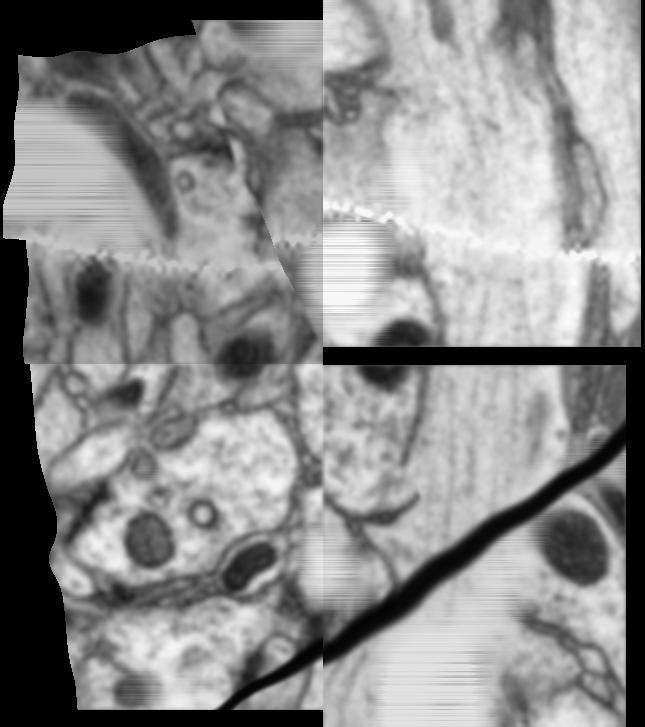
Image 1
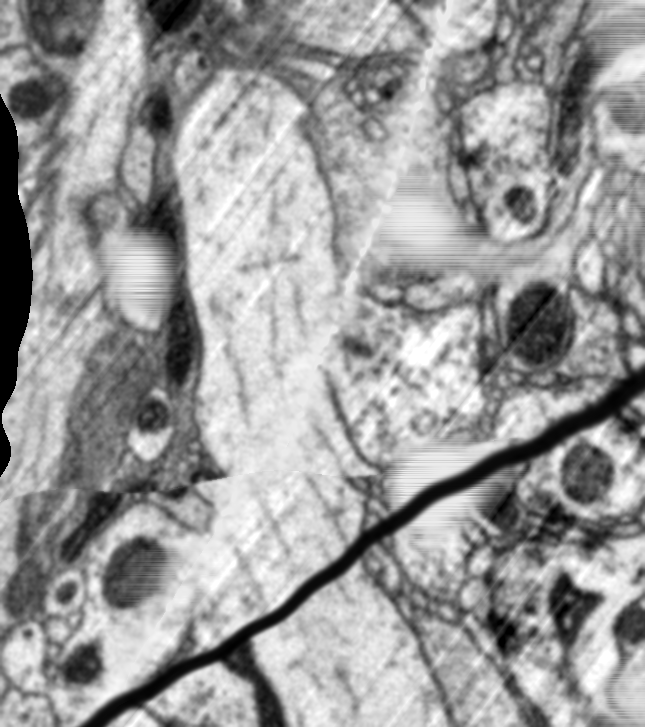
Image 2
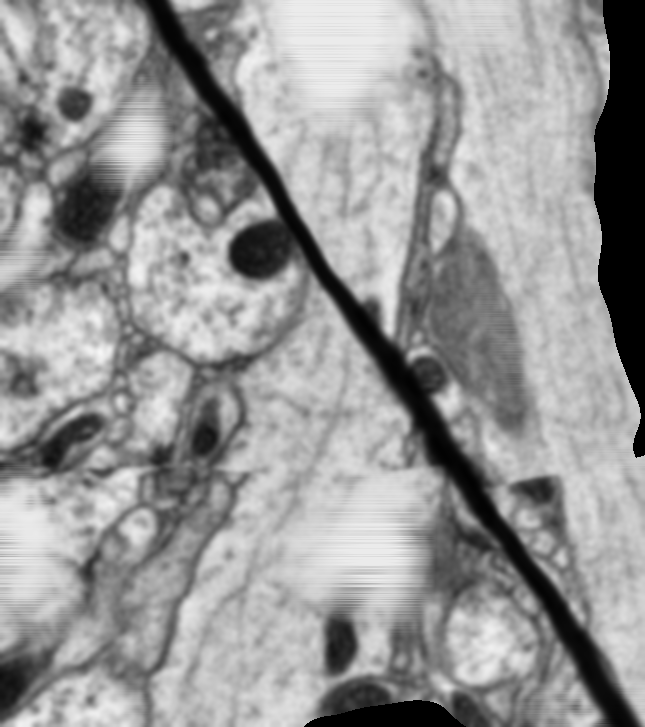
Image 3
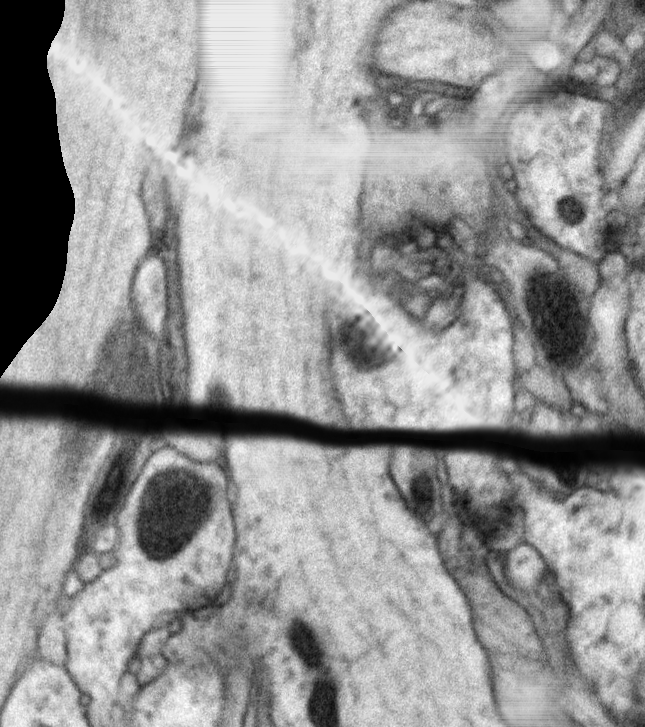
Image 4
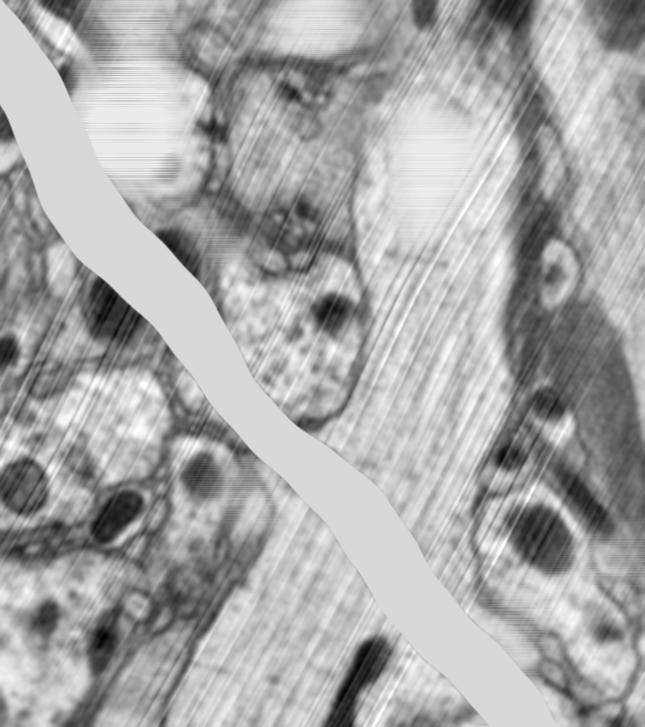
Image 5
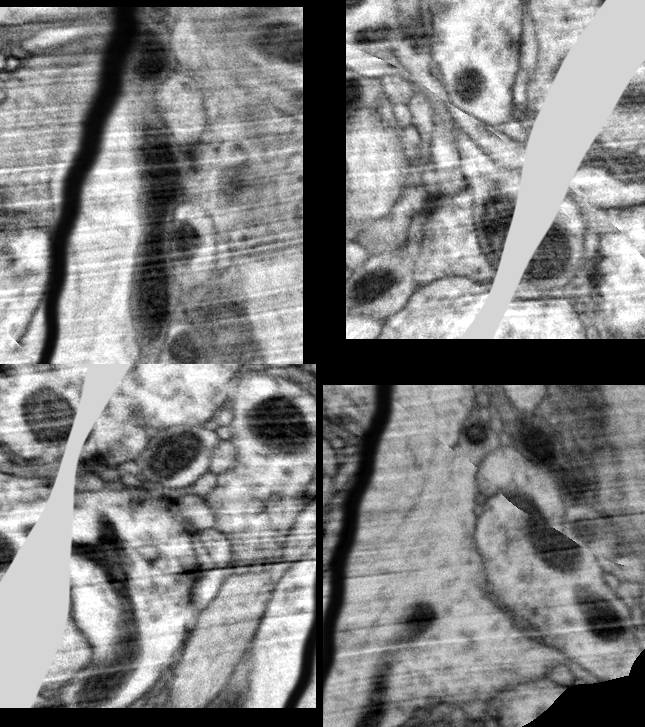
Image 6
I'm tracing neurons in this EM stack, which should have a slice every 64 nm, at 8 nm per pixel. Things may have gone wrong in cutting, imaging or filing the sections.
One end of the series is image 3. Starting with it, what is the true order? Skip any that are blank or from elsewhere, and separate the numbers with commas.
3, 4, 1, 5, 2, 6

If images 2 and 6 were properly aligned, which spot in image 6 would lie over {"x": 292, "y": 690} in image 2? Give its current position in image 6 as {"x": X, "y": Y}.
{"x": 358, "y": 659}

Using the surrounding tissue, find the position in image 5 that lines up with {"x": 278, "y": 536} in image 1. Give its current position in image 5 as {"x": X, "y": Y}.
{"x": 149, "y": 485}

